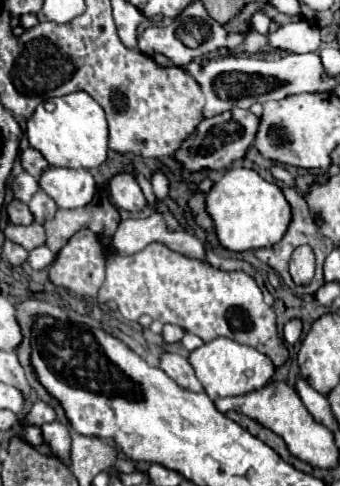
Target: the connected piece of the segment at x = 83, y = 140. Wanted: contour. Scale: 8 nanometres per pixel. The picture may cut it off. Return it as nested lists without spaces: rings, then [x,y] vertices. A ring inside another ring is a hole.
[[[84,91],[47,99],[39,104],[26,123],[26,137],[30,147],[40,151],[52,167],[92,169],[100,167],[106,161],[106,151],[108,151],[106,115],[102,107],[98,107],[98,103]],[[45,102],[52,103],[54,111],[46,111]]]

